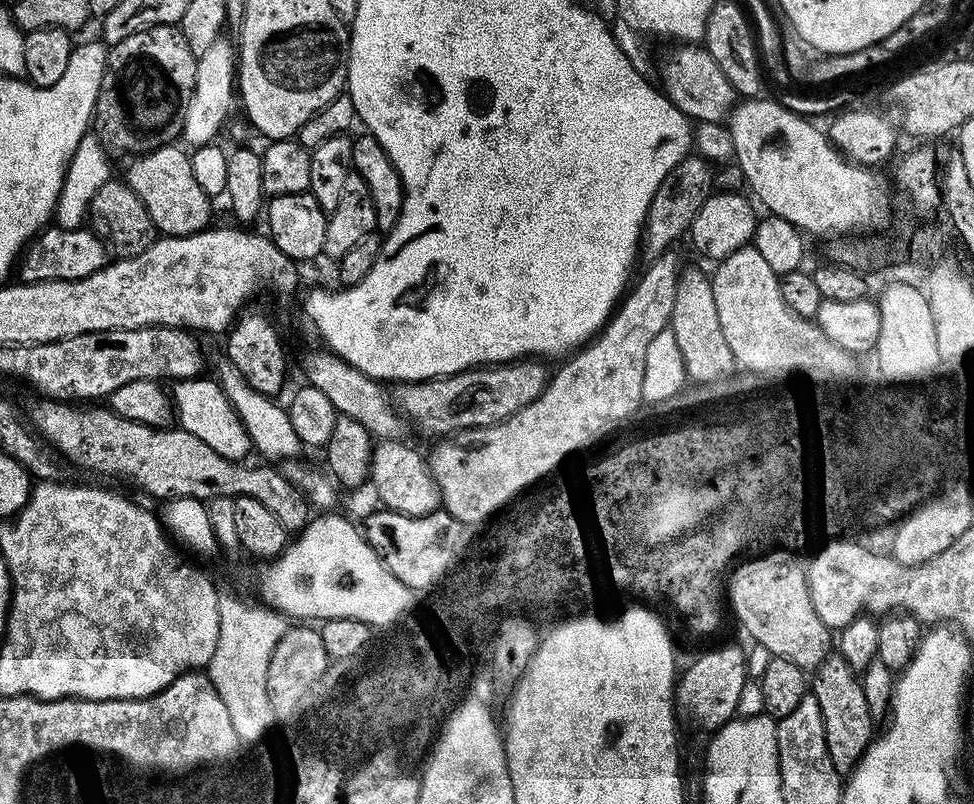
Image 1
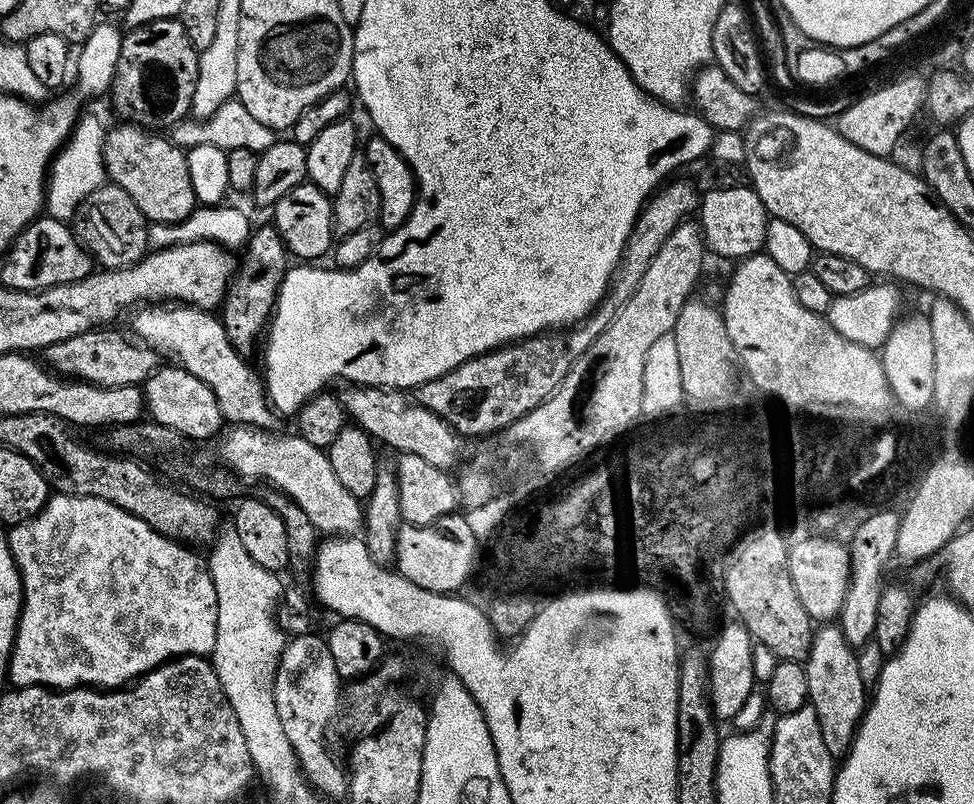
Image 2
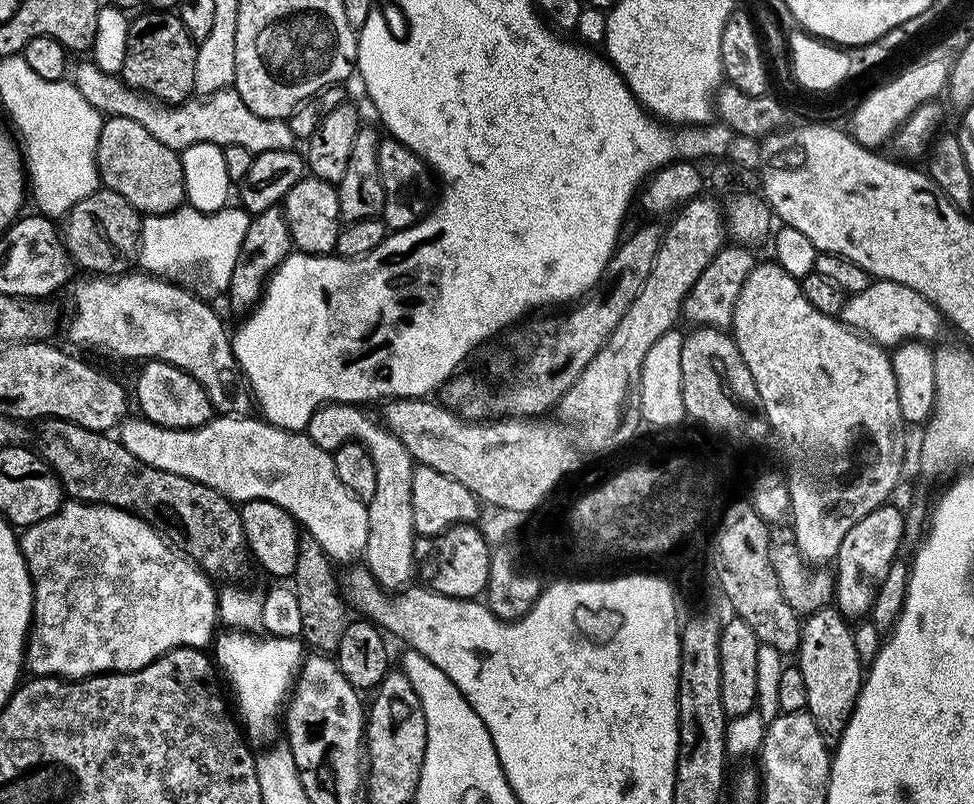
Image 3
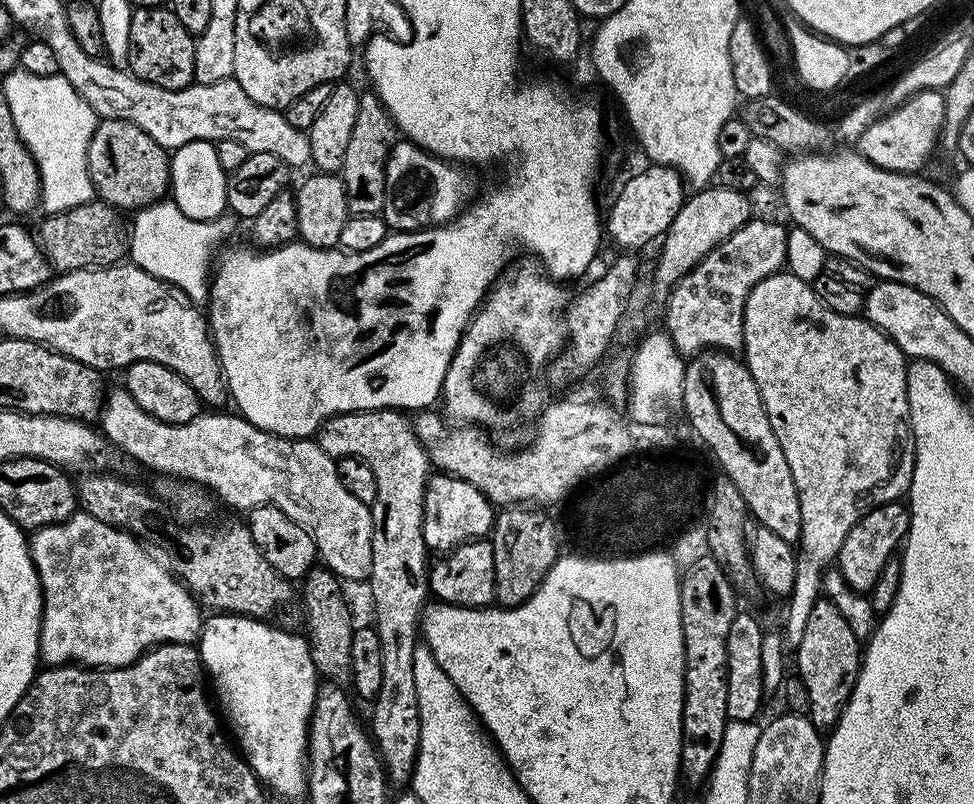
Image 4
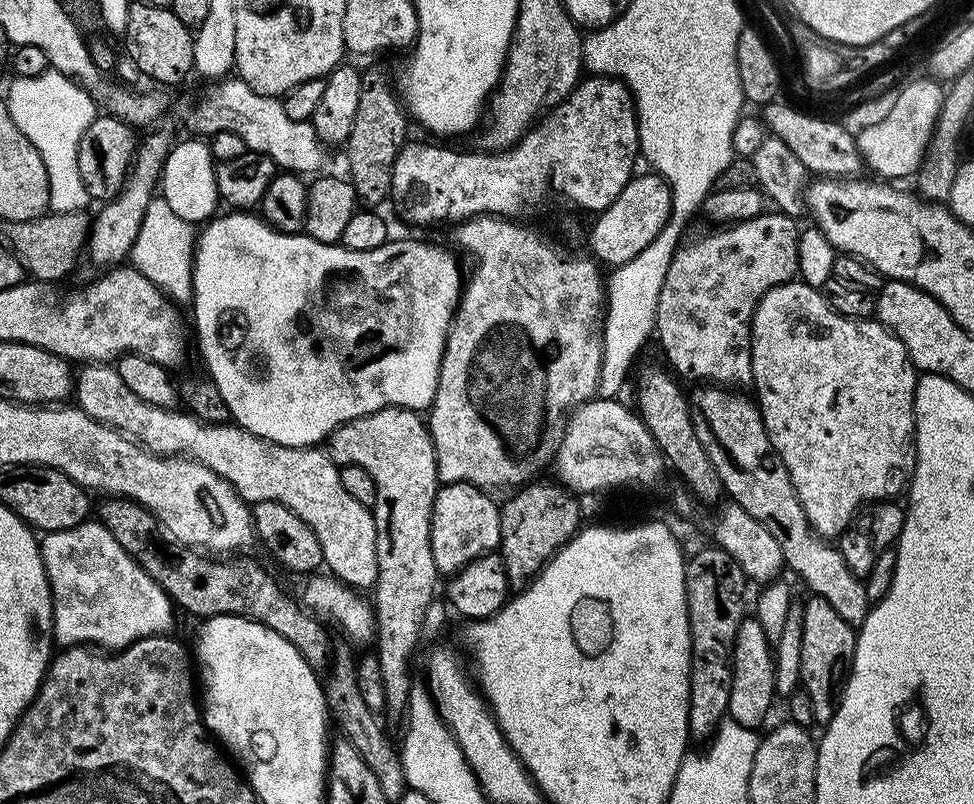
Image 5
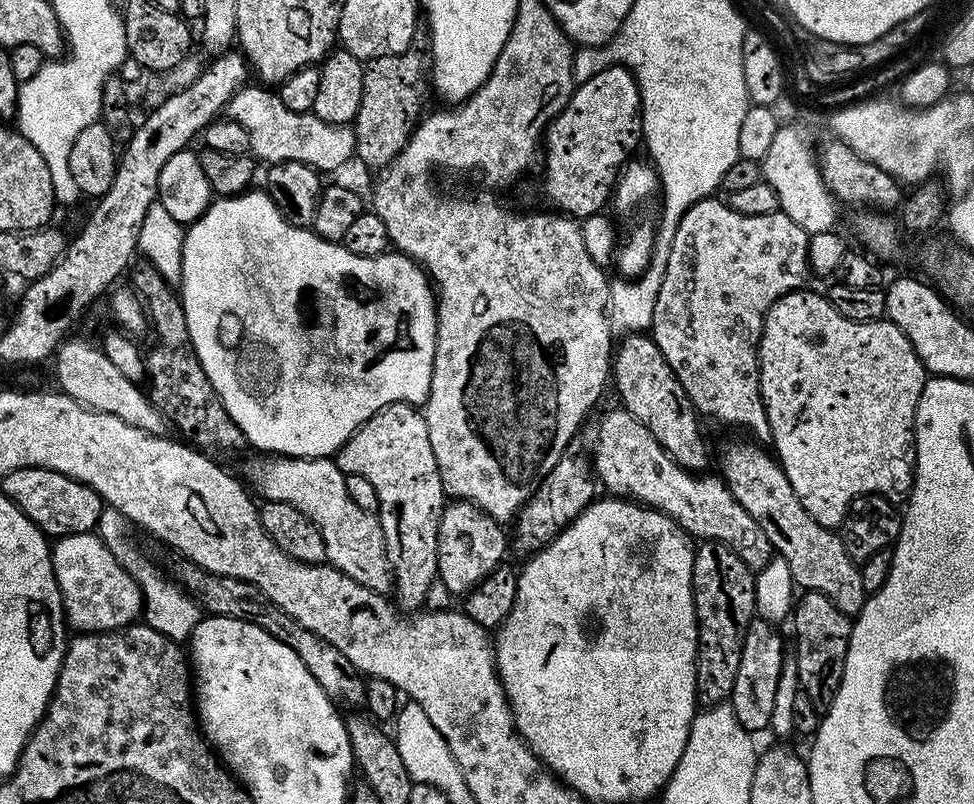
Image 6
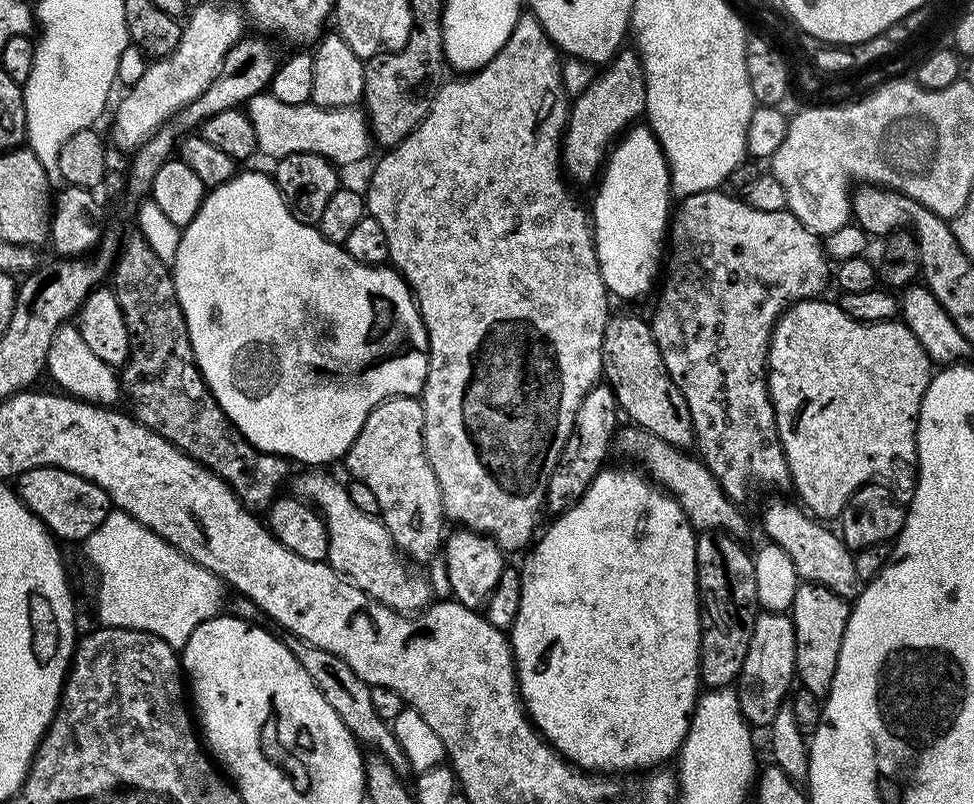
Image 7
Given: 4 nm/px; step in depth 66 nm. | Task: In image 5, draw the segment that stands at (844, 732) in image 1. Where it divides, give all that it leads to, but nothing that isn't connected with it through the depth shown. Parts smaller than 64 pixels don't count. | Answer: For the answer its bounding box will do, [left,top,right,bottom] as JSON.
[800,595,857,726]

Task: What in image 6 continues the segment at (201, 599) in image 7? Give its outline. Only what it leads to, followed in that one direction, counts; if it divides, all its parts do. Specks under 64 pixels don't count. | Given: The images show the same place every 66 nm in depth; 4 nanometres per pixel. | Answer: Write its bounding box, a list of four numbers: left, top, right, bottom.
[98,510,202,642]

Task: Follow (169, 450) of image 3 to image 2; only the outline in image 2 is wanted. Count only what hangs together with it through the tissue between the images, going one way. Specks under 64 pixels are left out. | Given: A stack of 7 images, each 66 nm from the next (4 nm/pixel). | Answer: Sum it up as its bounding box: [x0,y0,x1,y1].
[220,426,362,536]

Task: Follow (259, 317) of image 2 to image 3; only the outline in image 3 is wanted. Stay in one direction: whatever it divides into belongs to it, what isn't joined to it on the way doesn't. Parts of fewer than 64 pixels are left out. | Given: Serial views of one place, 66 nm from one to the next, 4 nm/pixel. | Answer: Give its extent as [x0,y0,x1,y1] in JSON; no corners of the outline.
[226,207,294,314]

